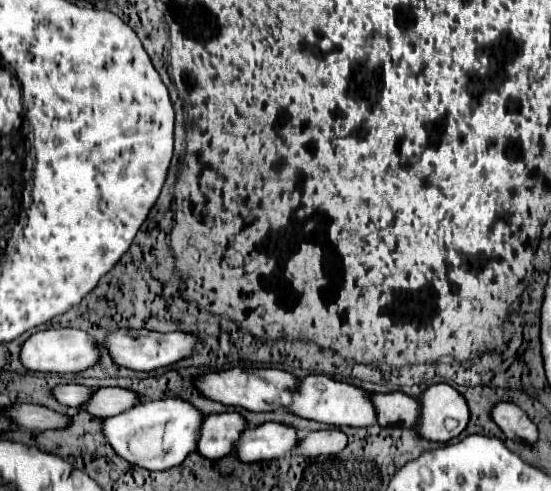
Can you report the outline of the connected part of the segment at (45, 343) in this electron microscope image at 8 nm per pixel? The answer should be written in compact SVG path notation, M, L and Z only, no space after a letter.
M45 329L31 335L21 347L21 363L43 373L81 373L99 363L99 345L81 329Z

